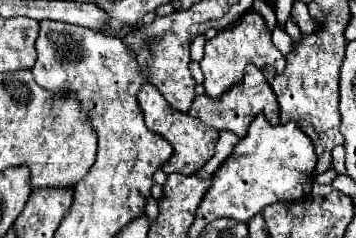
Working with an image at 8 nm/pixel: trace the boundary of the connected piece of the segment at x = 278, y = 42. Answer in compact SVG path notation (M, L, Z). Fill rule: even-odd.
M279 26L273 30L273 44L287 56L287 54L291 54L293 52L293 40L289 38L289 34L285 32L285 30L281 30Z

